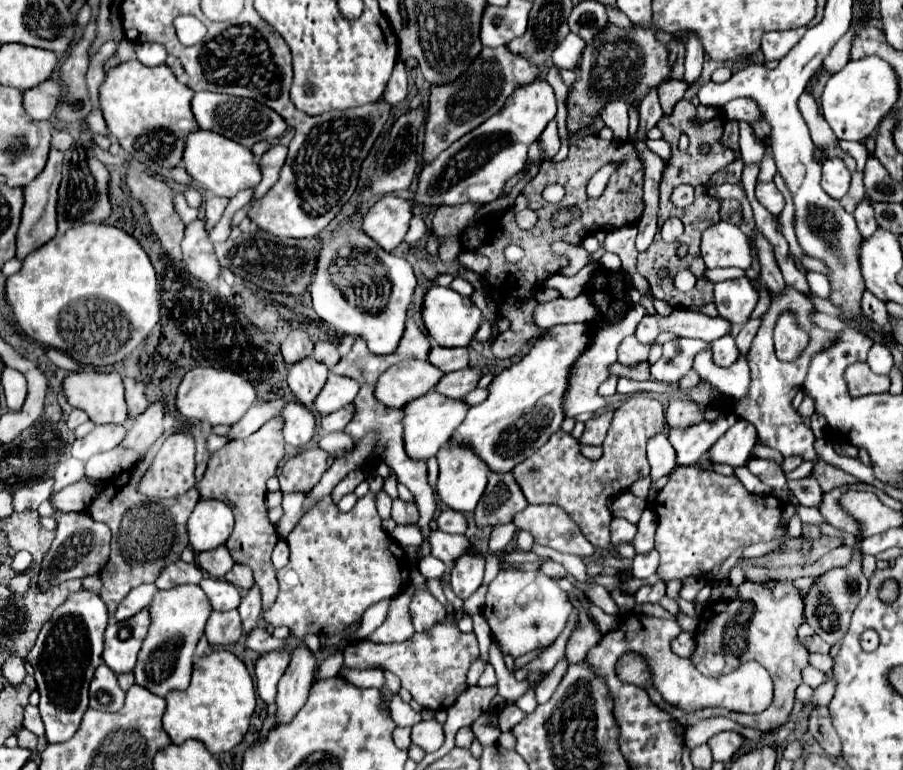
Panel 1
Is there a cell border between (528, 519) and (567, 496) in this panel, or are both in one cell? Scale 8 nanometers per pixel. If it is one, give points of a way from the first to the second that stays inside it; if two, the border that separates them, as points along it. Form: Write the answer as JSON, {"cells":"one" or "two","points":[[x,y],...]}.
{"cells":"two","points":[[528,505],[558,504],[558,507],[563,508],[567,514],[573,517],[573,520],[577,521],[581,532],[595,547]]}

